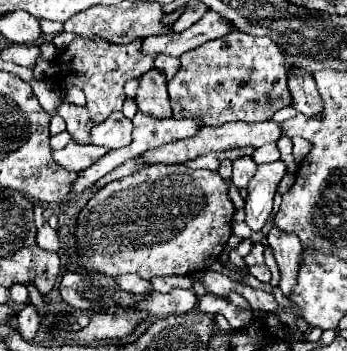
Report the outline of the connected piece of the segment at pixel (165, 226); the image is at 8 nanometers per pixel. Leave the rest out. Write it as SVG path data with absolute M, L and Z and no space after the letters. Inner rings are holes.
M150 165L130 177L108 183L88 201L78 215L78 253L86 269L110 277L122 273L136 273L142 279L152 279L156 275L190 275L206 271L214 261L218 261L232 235L232 215L234 205L220 173L190 169L186 165Z

